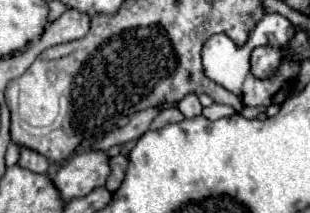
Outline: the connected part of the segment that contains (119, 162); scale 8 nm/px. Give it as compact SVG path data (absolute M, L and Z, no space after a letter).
M114 156L114 158L110 158L110 168L112 168L112 172L110 172L110 176L108 176L106 184L104 184L106 190L110 190L110 192L116 192L116 190L118 190L118 186L120 186L122 180L124 180L126 166L128 166L128 158L124 158L124 156Z

